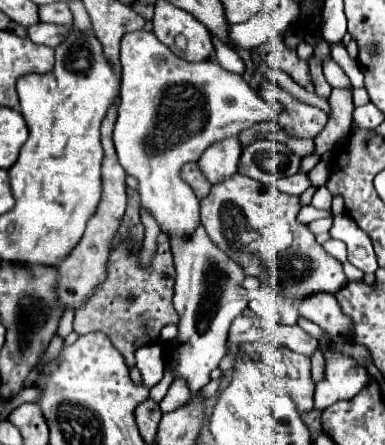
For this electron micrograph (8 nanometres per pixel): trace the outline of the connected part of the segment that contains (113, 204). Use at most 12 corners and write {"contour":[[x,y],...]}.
{"contour":[[101,125],[103,197],[83,239],[59,265],[57,293],[75,309],[105,279],[125,213],[125,171]]}

